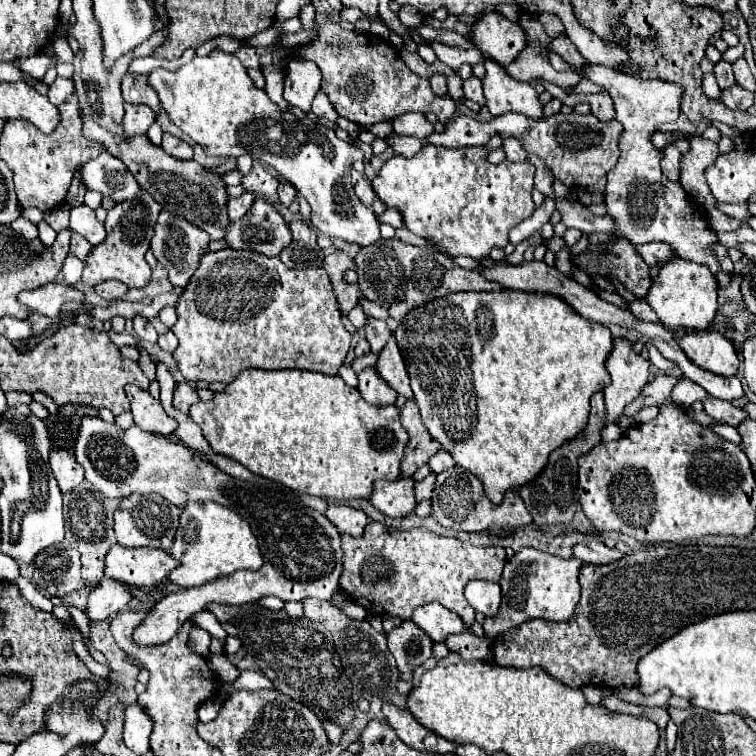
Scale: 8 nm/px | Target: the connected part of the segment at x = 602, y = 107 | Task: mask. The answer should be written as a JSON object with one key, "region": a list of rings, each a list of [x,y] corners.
{"region":[[[604,92],[604,94],[562,94],[560,96],[564,104],[578,104],[578,102],[588,102],[592,106],[592,114],[602,120],[602,122],[610,122],[614,118],[614,102],[612,98]]]}

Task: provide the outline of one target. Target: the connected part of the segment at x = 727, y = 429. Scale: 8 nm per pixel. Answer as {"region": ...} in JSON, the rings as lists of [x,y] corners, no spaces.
{"region":[[[714,424],[714,426],[710,426],[710,430],[712,430],[714,434],[720,434],[722,438],[726,438],[726,440],[734,442],[734,444],[740,444],[738,430],[736,430],[736,428],[732,428],[732,426],[726,426],[726,424]]]}

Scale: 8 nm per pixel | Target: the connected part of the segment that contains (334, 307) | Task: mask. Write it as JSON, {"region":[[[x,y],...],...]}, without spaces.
{"region":[[[224,248],[204,254],[198,270],[180,296],[176,312],[178,322],[174,324],[172,332],[178,336],[180,344],[174,350],[174,358],[182,376],[192,382],[216,380],[230,384],[232,378],[246,368],[300,368],[334,376],[344,364],[352,340],[350,332],[340,320],[338,300],[324,268],[290,270],[280,262],[280,258],[268,258],[252,250]]]}

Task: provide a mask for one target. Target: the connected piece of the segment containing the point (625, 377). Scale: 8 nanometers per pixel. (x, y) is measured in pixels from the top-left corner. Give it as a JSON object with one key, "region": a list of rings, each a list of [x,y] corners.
{"region":[[[612,340],[612,350],[606,358],[606,370],[612,376],[612,384],[602,390],[606,400],[608,422],[616,422],[624,406],[640,394],[642,386],[646,386],[648,368],[650,362],[634,350],[634,344],[630,340]]]}

